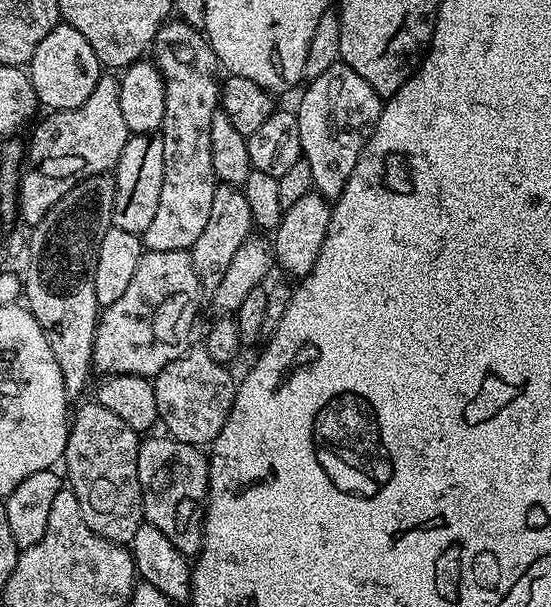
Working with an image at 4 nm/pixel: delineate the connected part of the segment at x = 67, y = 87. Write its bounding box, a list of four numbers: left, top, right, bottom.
[27,22,103,110]

